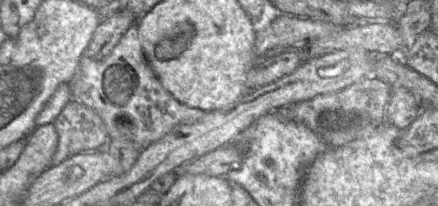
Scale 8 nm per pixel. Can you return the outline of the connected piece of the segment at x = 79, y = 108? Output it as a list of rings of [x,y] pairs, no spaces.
[[[71,99],[53,123],[58,145],[52,166],[79,153],[106,148],[109,142],[101,117],[77,100]]]

